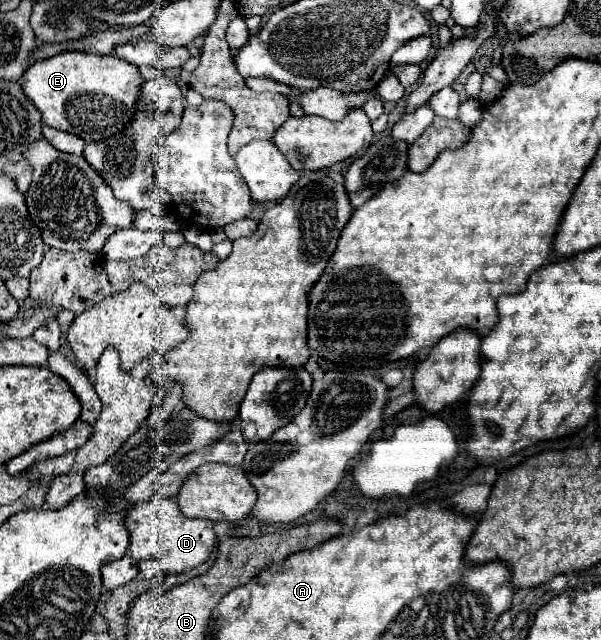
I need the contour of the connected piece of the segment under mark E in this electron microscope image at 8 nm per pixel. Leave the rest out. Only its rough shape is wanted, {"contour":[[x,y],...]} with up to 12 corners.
{"contour":[[62,52],[20,78],[42,122],[98,142],[130,122],[142,76]]}

